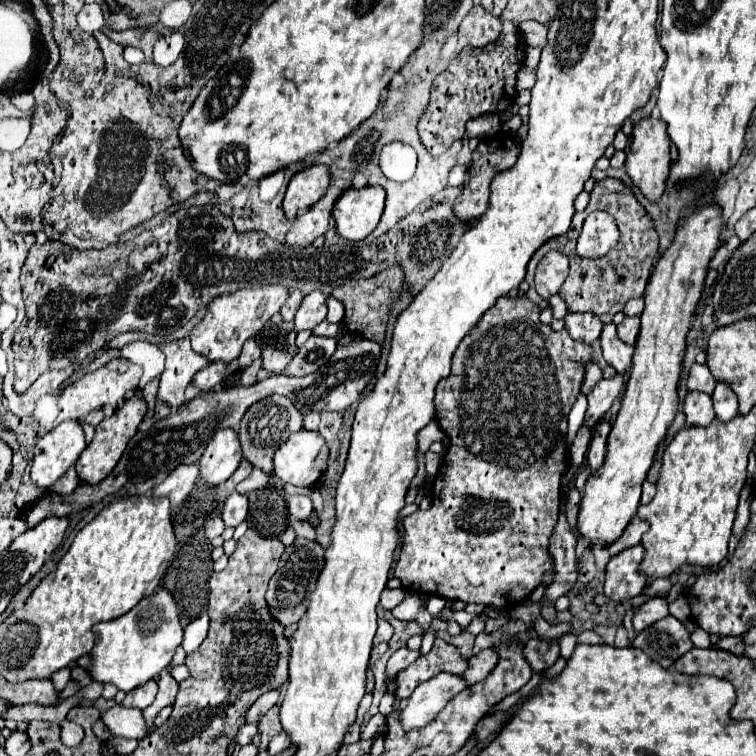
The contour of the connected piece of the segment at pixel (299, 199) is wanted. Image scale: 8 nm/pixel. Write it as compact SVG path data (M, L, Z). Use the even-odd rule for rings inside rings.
M314 165L296 173L288 185L284 197L284 213L288 219L294 219L300 209L312 207L324 197L330 185L330 167Z

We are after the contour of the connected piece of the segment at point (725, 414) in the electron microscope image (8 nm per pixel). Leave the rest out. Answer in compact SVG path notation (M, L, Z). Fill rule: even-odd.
M718 383L716 391L712 395L712 403L714 403L714 413L716 419L720 421L730 421L738 415L738 405L736 405L736 395L732 393L732 389L728 389L728 385Z

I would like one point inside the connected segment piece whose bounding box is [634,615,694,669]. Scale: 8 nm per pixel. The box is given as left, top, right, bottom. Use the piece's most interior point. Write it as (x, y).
(667, 640)

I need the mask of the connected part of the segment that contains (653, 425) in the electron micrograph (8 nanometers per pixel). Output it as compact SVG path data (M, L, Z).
M718 205L698 207L678 229L674 243L656 263L650 283L646 287L646 309L642 313L642 327L636 341L630 379L622 397L622 407L612 431L608 435L606 457L602 469L594 471L586 485L578 511L576 533L594 545L610 545L626 529L640 505L642 483L654 461L658 443L664 439L668 425L678 407L676 387L682 371L682 357L686 349L686 335L700 301L700 289L708 273L708 263L720 247L720 233L724 227Z

